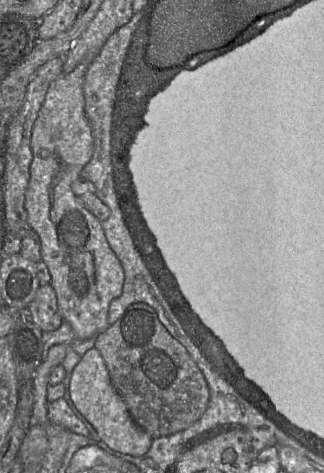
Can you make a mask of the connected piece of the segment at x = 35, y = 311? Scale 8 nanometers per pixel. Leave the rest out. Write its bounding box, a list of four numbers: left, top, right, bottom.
[28,284,63,333]

